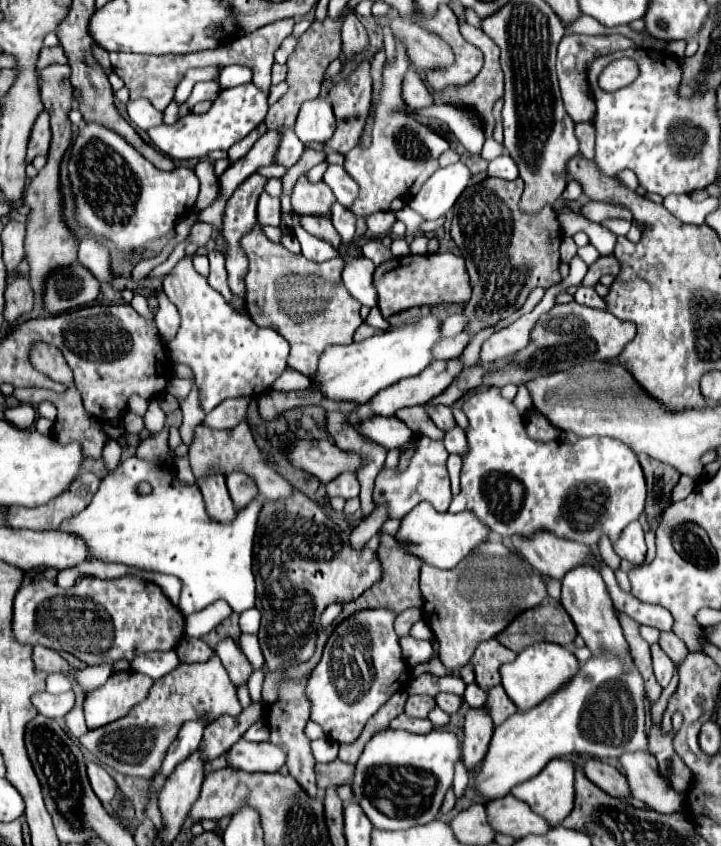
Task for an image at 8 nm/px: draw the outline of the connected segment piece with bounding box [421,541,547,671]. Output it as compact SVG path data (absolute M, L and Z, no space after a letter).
M487 541L479 545L451 571L431 571L429 565L421 567L421 593L425 597L423 617L439 641L439 657L449 671L465 667L481 641L497 637L525 607L537 607L547 597L547 583L519 553L511 553L505 545Z

